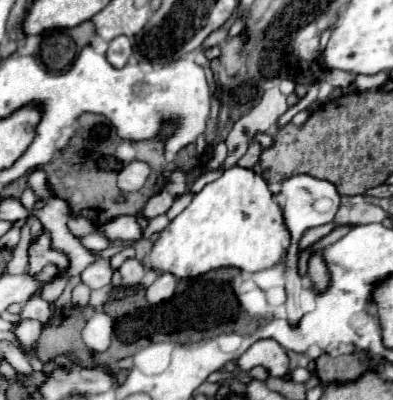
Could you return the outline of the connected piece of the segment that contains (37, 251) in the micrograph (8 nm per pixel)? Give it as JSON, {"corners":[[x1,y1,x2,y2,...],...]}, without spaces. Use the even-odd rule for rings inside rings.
{"corners":[[44,233,40,235,32,245,30,245,30,271,38,273,44,265,56,263,58,267,66,267,66,255,62,251,56,251,50,247,50,235]]}

